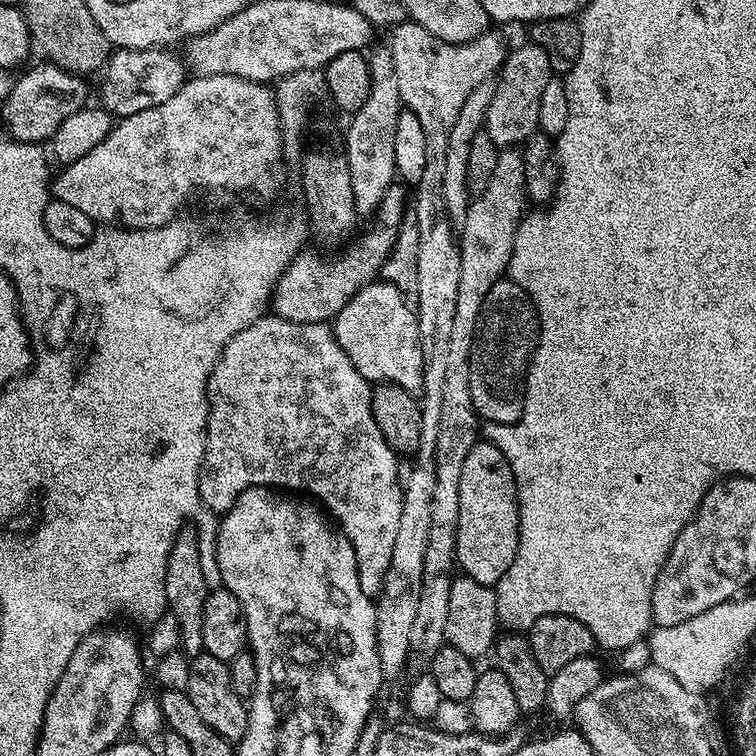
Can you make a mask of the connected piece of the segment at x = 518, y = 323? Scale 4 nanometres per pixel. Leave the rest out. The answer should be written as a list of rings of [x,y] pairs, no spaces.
[[[502,278],[486,294],[470,354],[470,394],[476,415],[490,424],[514,424],[524,412],[528,365],[538,348],[540,317],[532,299],[511,278]]]

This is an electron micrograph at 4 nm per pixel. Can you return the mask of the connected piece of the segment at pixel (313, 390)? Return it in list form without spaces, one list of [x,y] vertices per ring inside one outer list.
[[[265,314],[246,330],[234,334],[228,345],[222,350],[218,362],[208,379],[208,441],[204,451],[204,463],[198,472],[198,500],[207,511],[223,514],[232,509],[236,499],[247,488],[271,486],[277,490],[295,490],[297,493],[309,492],[327,511],[331,519],[338,525],[345,540],[354,546],[358,566],[358,582],[362,582],[362,590],[370,597],[379,597],[384,587],[386,570],[390,570],[390,554],[394,554],[394,537],[398,535],[398,521],[402,515],[402,498],[404,489],[399,480],[401,469],[396,466],[398,454],[382,438],[382,430],[378,430],[378,422],[372,413],[373,385],[358,370],[354,370],[354,362],[342,350],[336,341],[335,331],[328,324],[299,324],[284,320],[275,314]]]

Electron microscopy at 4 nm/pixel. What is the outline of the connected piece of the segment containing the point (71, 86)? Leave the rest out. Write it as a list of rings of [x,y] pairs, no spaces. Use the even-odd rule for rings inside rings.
[[[43,62],[32,68],[24,77],[12,85],[10,94],[2,101],[4,124],[9,136],[27,144],[43,145],[51,141],[52,135],[70,118],[70,114],[85,111],[88,100],[88,84],[83,75],[67,72],[57,64]]]

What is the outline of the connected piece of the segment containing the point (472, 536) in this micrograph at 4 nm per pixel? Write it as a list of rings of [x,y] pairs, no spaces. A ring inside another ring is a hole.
[[[478,442],[470,450],[462,466],[462,478],[458,485],[458,538],[456,539],[456,563],[463,575],[474,578],[474,582],[494,586],[510,570],[514,554],[518,554],[520,541],[520,507],[516,497],[516,479],[506,462],[506,454],[498,446]]]

